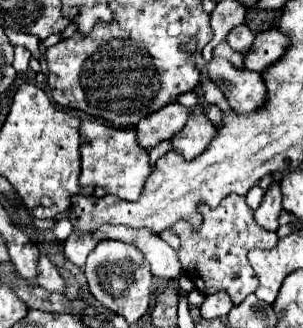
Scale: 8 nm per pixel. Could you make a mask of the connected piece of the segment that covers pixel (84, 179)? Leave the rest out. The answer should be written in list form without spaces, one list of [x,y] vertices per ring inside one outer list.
[[[83,121],[81,123],[81,175],[79,183],[103,187],[109,195],[119,199],[137,201],[145,179],[151,173],[149,153],[137,143],[135,127],[117,129],[111,125],[103,125],[99,121]]]

